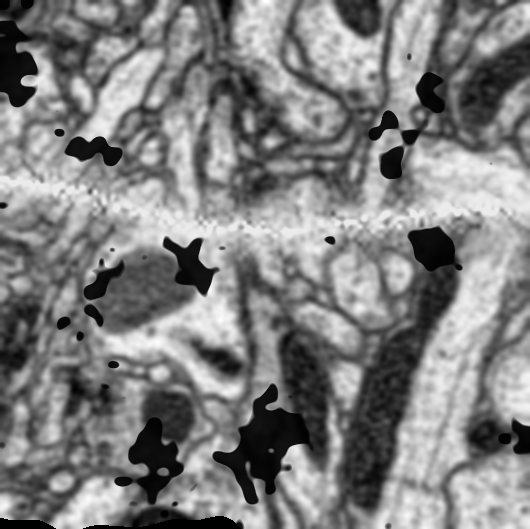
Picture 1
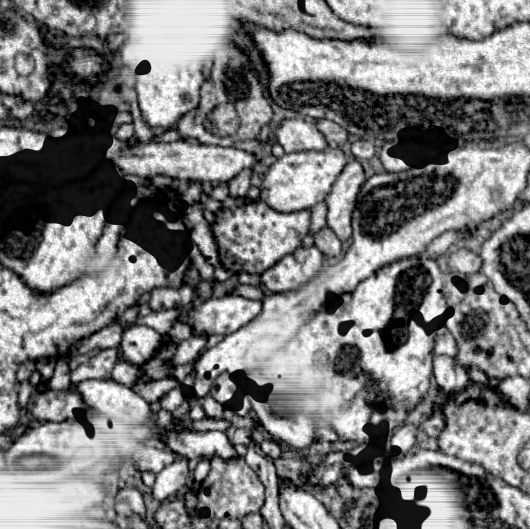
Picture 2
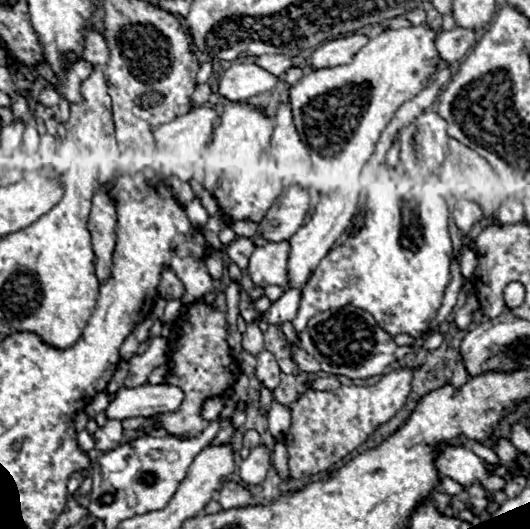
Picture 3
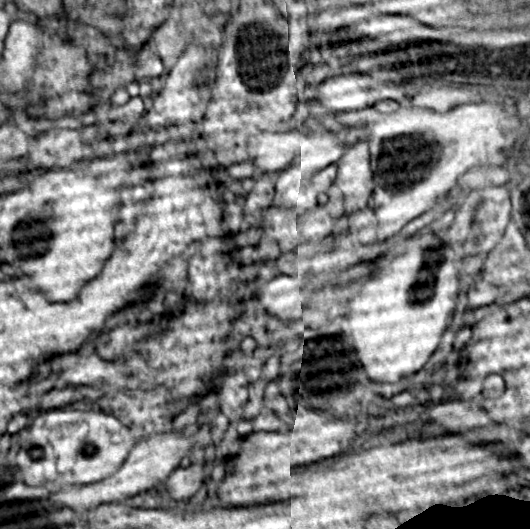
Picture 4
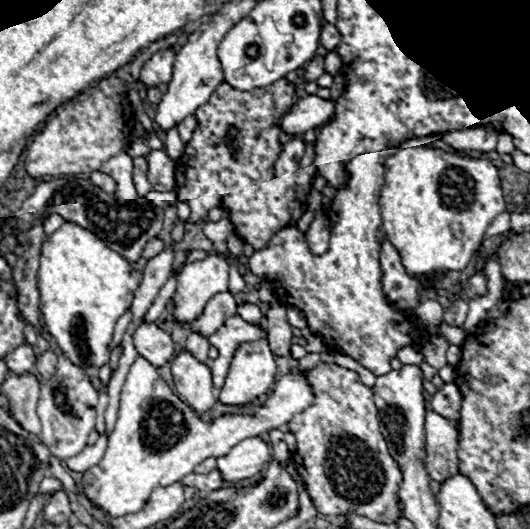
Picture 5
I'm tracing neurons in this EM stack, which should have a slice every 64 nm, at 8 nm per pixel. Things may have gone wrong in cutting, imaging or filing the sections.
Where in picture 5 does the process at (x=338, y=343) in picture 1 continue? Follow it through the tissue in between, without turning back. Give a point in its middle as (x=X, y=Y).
(x=193, y=381)

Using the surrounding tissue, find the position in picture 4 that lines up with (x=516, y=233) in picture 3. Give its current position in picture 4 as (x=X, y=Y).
(x=519, y=330)

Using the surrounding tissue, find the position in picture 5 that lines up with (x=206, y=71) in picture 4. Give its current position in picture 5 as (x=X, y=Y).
(x=393, y=426)

